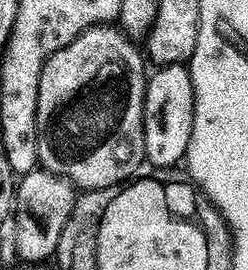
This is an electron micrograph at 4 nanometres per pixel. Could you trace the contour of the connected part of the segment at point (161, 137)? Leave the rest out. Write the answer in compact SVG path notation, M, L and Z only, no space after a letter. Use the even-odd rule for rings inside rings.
M185 64L164 65L149 74L146 97L142 101L145 160L154 165L174 165L183 160L192 139L194 122L194 88ZM155 72L155 73L154 73Z

